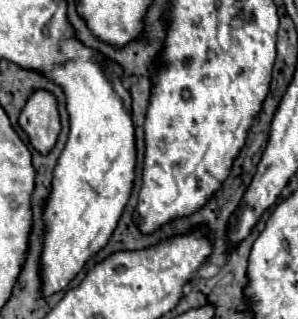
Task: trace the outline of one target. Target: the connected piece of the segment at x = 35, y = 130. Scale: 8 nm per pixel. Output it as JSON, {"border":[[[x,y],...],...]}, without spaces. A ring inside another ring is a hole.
{"border":[[[37,90],[23,108],[19,116],[19,126],[29,136],[31,146],[41,156],[47,156],[49,150],[55,146],[61,130],[55,96],[45,90]]]}

